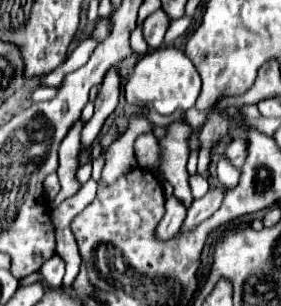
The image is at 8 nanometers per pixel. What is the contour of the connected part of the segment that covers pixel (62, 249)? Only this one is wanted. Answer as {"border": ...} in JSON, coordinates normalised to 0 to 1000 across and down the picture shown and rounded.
{"border":[[[221,748],[221,755],[199,755],[199,827],[235,853],[235,899],[228,899],[228,918],[221,931],[256,931],[263,905],[278,899],[285,886],[285,833],[278,833],[278,807],[270,807],[270,788],[263,788],[263,768],[249,748]]]}

